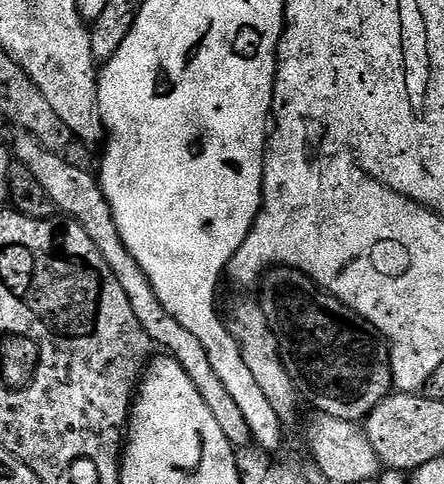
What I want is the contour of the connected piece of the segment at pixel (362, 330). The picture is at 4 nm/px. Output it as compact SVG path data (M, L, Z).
M275 267L266 272L264 276L264 284L266 288L263 289L262 295L260 294L260 302L264 313L268 317L268 325L276 333L278 338L278 353L282 356L284 365L288 369L288 373L294 379L294 386L299 389L304 389L310 394L312 402L318 406L317 410L324 415L331 415L337 419L343 419L349 423L358 423L364 421L370 414L376 410L377 407L386 400L392 393L394 387L394 374L392 373L392 365L390 364L390 348L384 342L384 336L381 331L375 329L370 322L364 317L360 317L360 313L356 313L348 305L341 303L336 297L332 297L326 291L319 289L302 271L297 271L295 267Z

